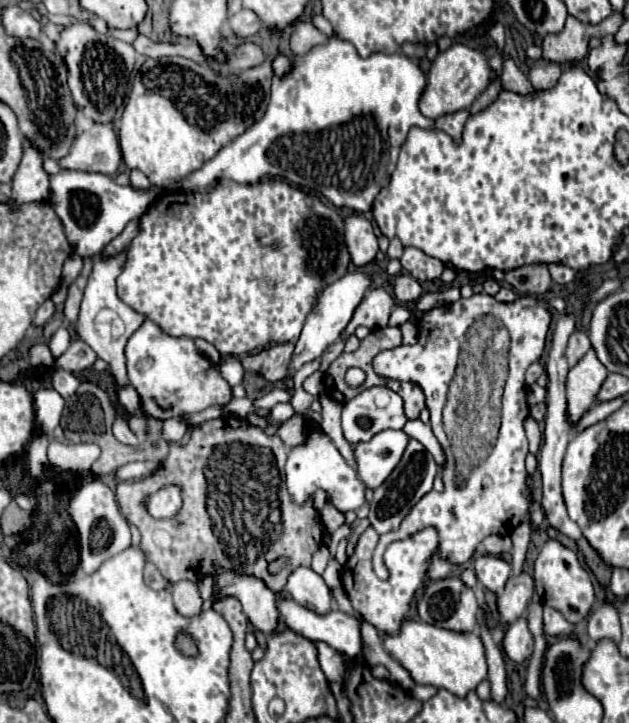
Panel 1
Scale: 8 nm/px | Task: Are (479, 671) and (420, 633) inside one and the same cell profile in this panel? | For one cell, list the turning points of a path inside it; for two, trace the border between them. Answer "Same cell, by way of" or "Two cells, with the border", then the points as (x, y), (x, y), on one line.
Same cell, by way of (468, 674)

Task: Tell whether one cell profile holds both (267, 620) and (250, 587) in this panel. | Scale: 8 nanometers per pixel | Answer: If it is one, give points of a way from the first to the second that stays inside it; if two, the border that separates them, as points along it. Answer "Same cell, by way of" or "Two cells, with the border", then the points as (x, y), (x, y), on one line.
Same cell, by way of (262, 603)

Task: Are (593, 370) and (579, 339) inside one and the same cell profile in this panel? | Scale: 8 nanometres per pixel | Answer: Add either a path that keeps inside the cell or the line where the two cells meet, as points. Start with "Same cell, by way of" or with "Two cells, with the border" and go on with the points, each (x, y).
Two cells, with the border (569, 367), (575, 366), (576, 362), (591, 347)

